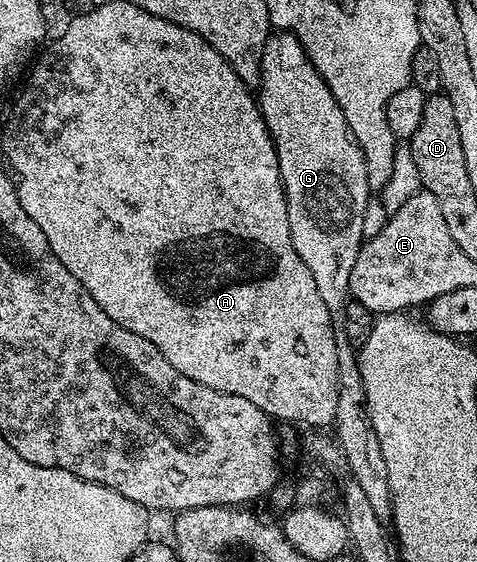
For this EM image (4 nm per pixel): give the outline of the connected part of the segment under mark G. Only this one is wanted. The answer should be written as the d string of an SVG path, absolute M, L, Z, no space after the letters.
M276 31L265 42L259 59L257 103L263 121L271 132L271 141L275 144L283 193L287 195L293 250L297 250L309 274L313 274L321 302L325 302L332 314L341 314L351 299L349 274L353 274L353 262L357 262L357 254L363 247L363 215L367 212L367 199L373 196L372 189L367 186L367 162L363 159L363 149L355 143L351 128L345 122L345 114L341 106L337 106L337 98L333 98L331 88L309 62L297 38L289 32Z

